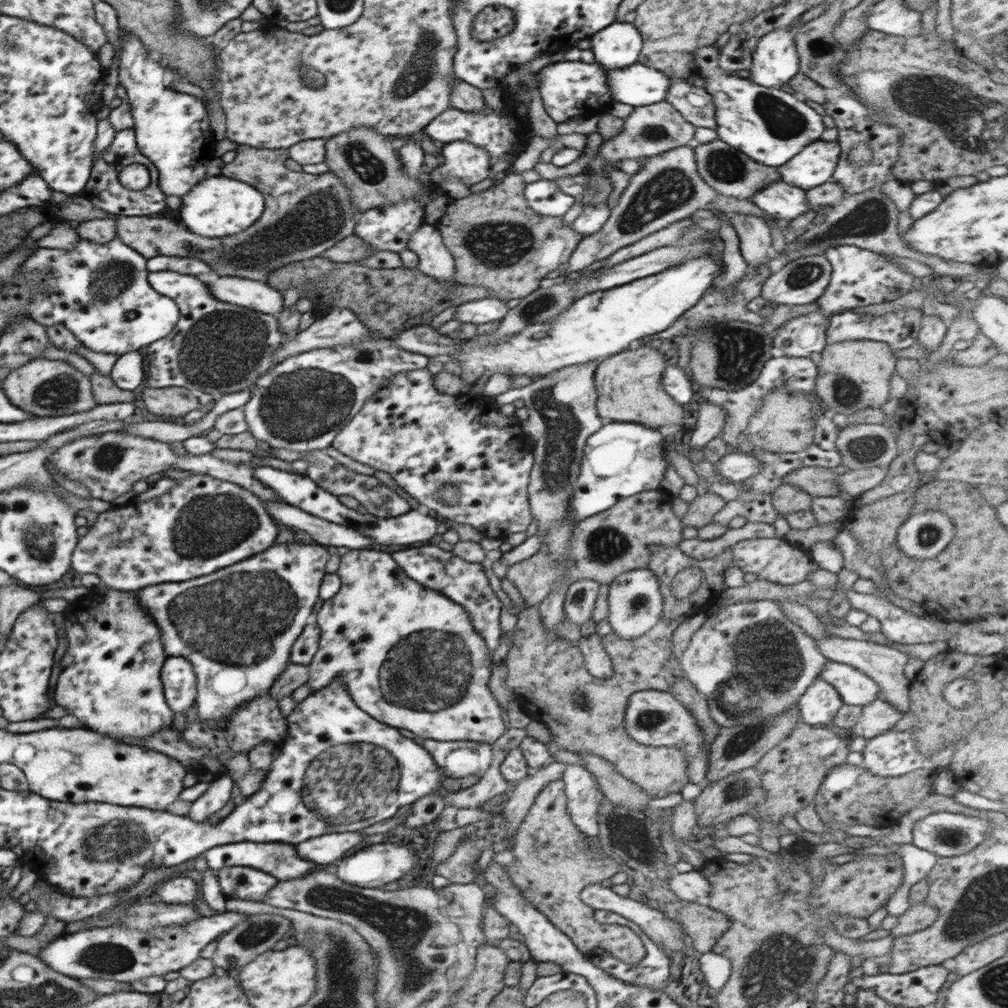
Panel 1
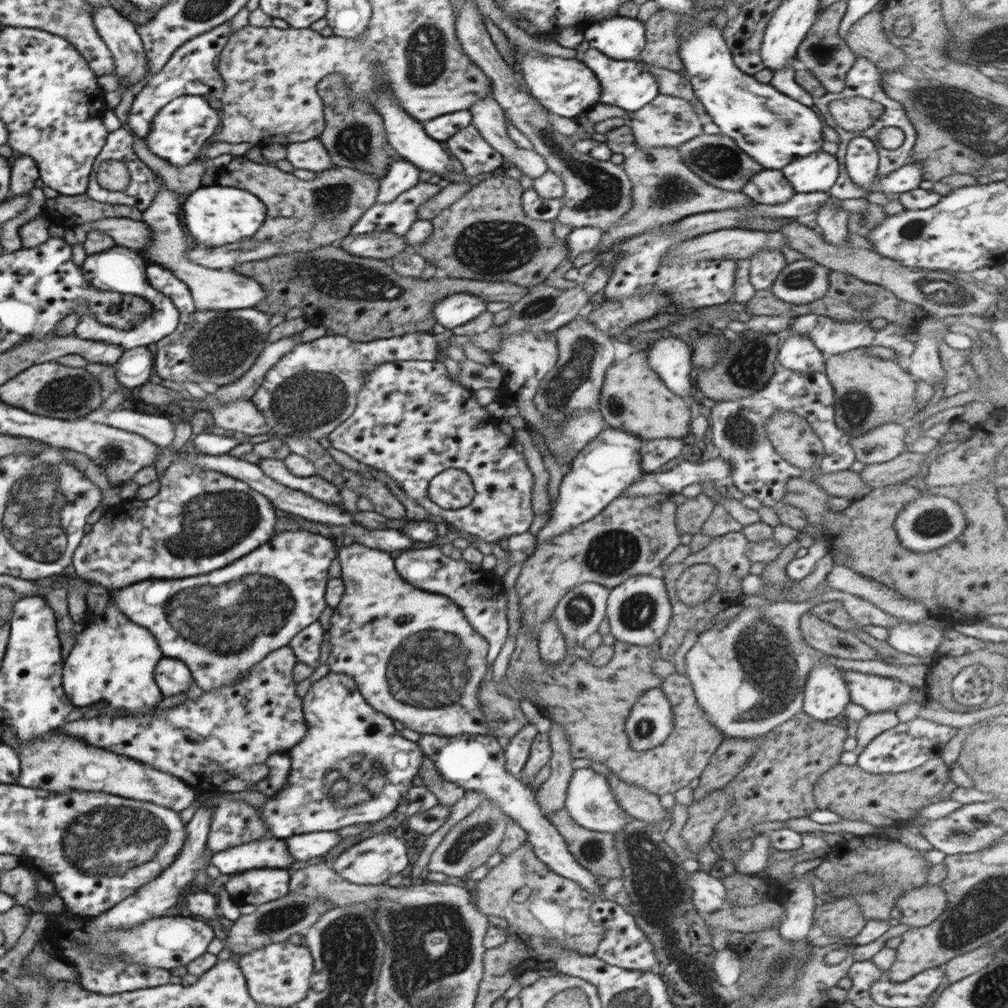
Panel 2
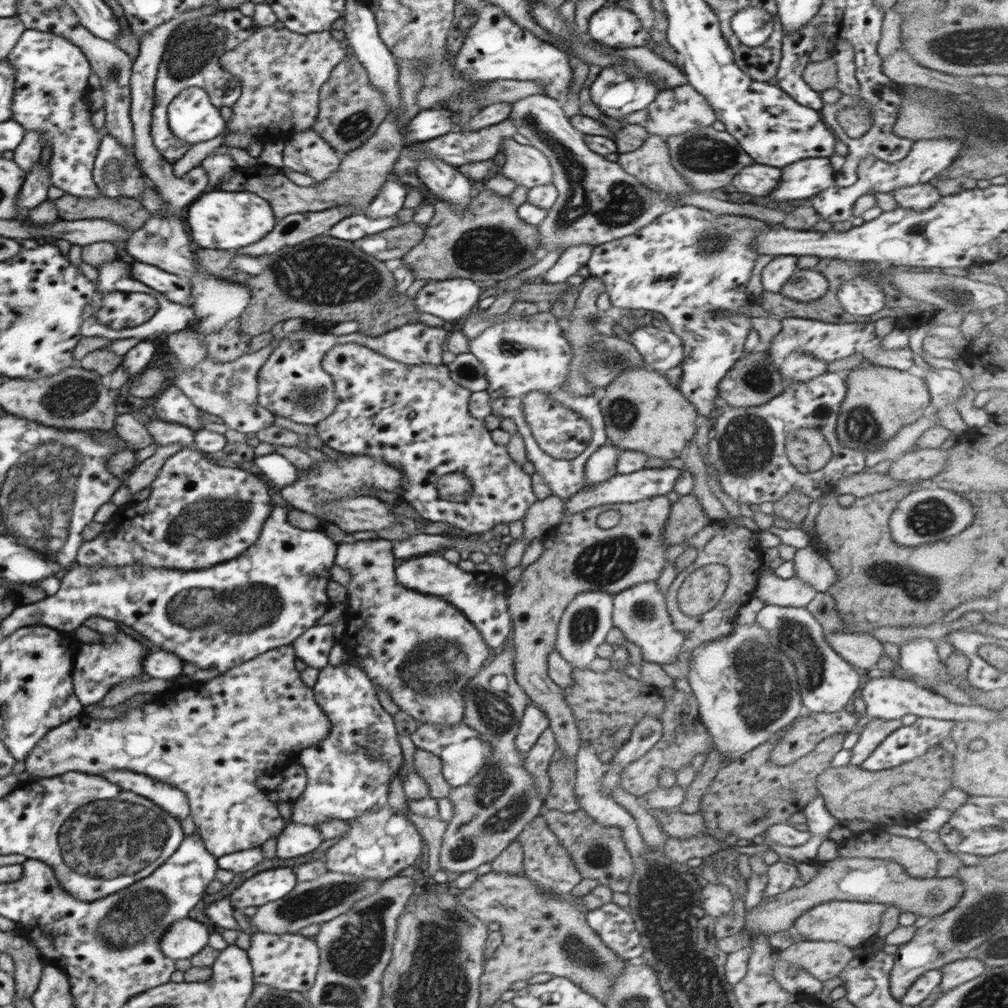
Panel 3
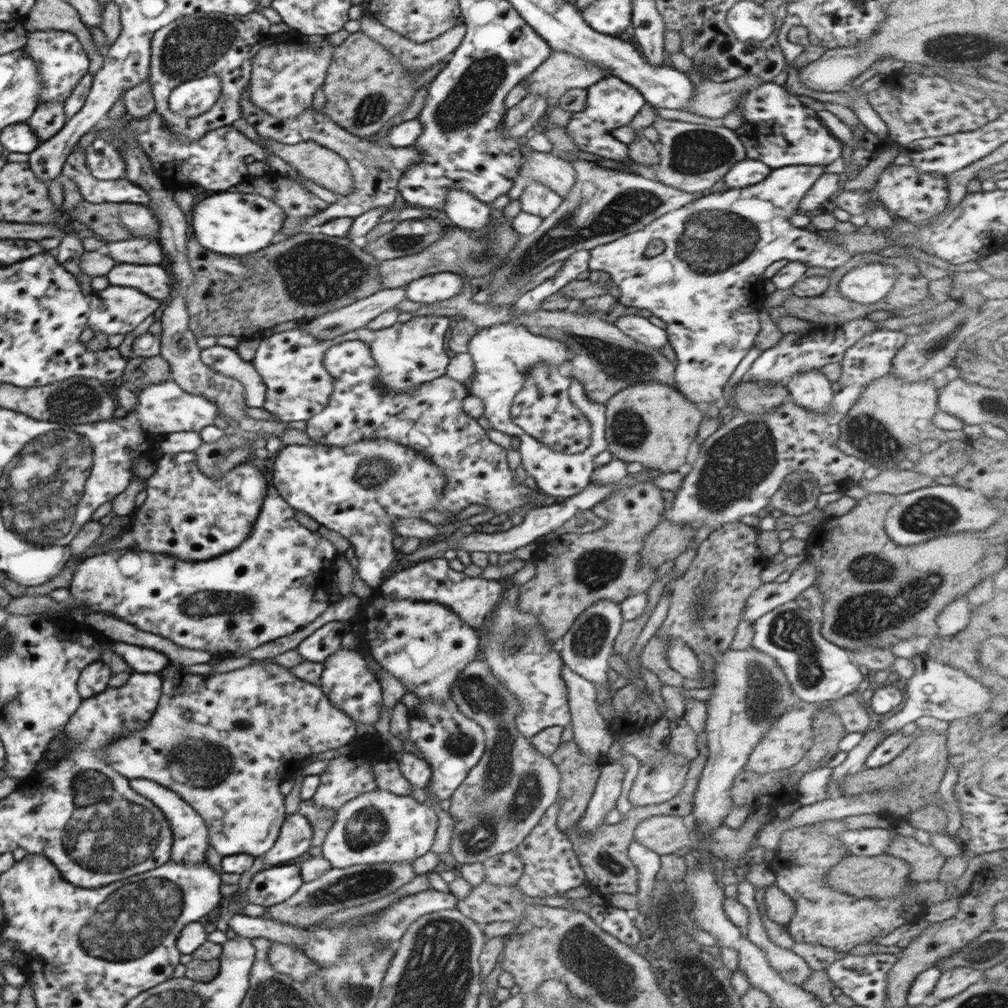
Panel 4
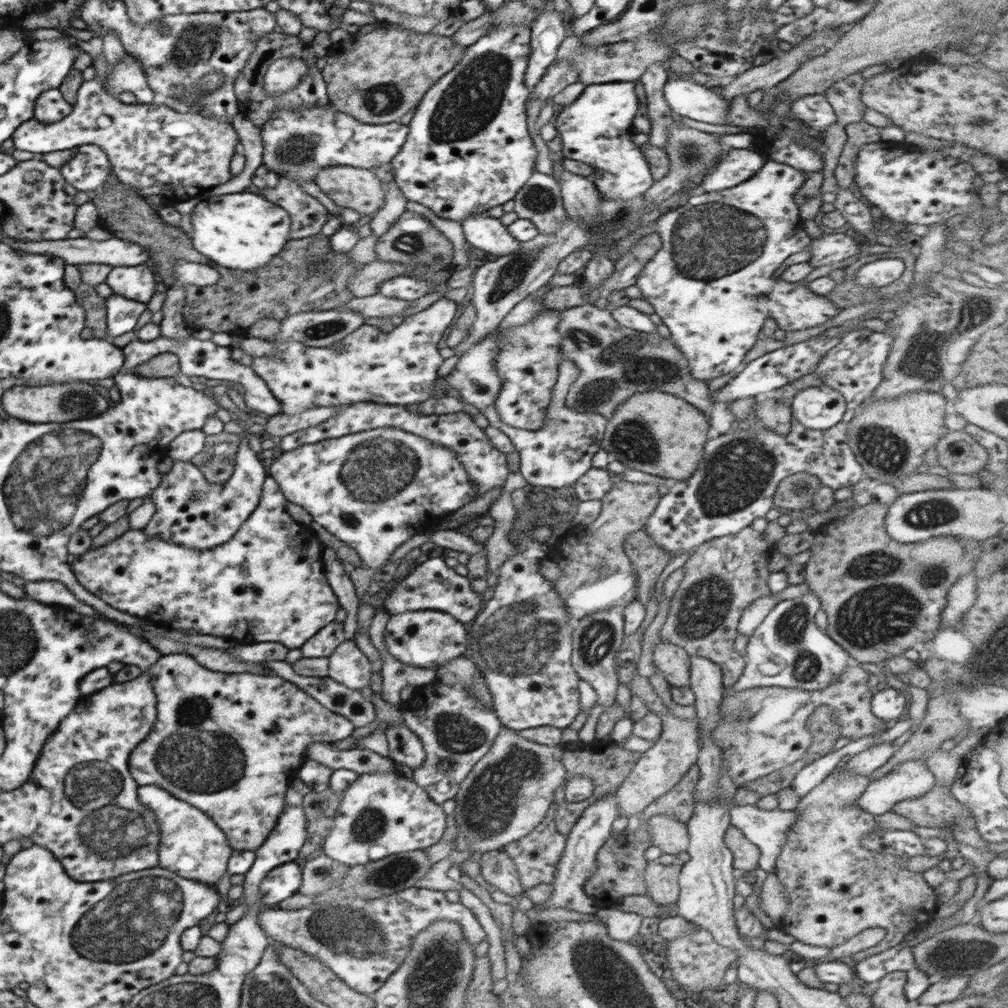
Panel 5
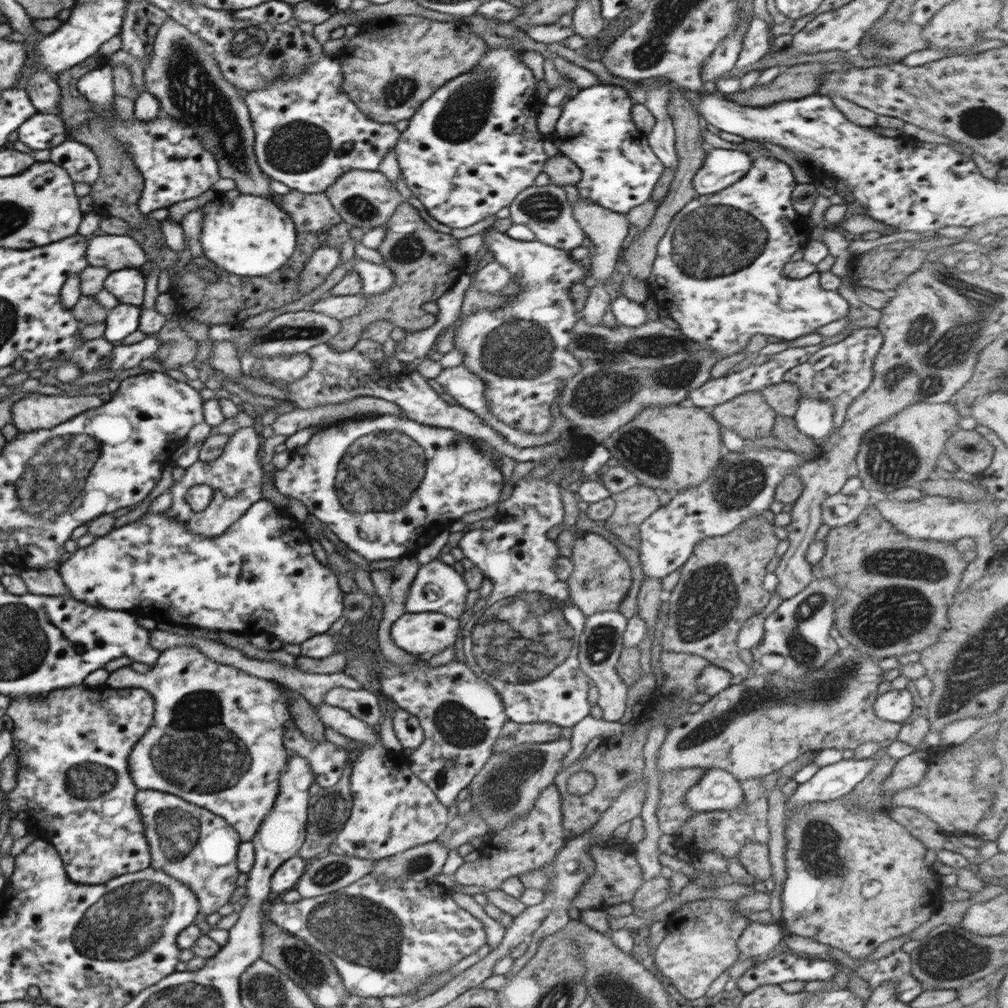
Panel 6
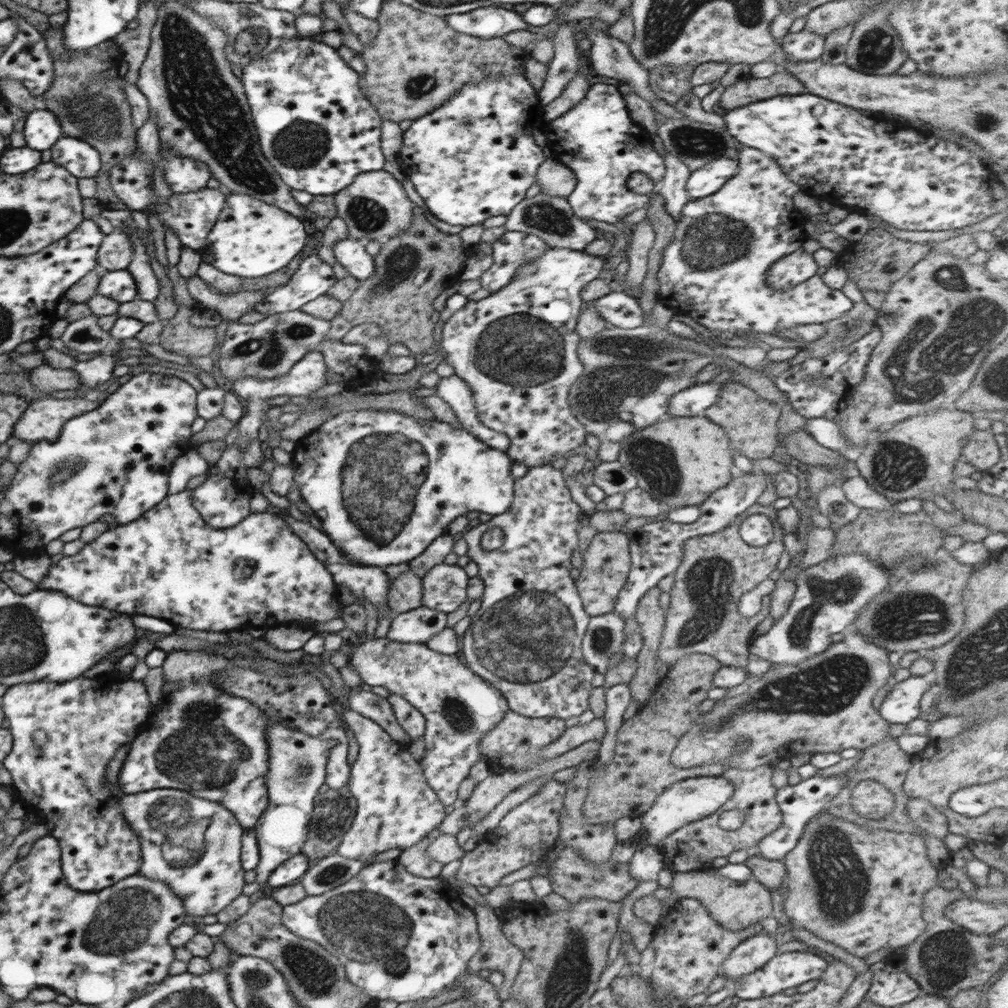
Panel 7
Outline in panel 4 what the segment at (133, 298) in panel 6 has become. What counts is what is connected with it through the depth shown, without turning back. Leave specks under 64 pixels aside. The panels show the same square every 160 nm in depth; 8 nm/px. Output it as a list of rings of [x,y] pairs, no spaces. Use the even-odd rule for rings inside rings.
[[[117,264],[106,278],[112,286],[136,288],[158,300],[172,292],[172,277],[160,265]]]

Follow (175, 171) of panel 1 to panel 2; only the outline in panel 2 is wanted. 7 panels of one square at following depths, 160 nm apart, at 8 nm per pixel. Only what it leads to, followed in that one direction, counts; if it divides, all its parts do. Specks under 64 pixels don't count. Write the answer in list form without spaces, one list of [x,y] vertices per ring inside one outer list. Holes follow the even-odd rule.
[[[110,4],[101,8],[90,5],[90,10],[93,25],[112,53],[118,78],[124,78],[130,85],[143,80],[149,70],[137,25],[124,19]],[[184,95],[175,102],[166,103],[151,120],[150,130],[143,138],[148,150],[172,166],[184,166],[193,162],[204,143],[214,135],[220,114],[208,103],[205,96]]]

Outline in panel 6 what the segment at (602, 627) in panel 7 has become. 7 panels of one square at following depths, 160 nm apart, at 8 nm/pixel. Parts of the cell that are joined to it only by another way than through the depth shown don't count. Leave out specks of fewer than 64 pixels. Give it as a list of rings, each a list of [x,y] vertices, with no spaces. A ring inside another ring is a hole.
[[[618,610],[616,611],[604,611],[591,614],[586,617],[583,631],[579,634],[579,653],[578,660],[580,663],[580,670],[592,680],[593,686],[598,687],[598,699],[597,705],[602,709],[604,716],[603,720],[610,722],[619,722],[624,716],[624,712],[627,708],[626,701],[630,686],[624,683],[623,678],[616,671],[616,662],[620,656],[620,652],[624,648],[623,634],[627,627],[627,618],[624,617]]]

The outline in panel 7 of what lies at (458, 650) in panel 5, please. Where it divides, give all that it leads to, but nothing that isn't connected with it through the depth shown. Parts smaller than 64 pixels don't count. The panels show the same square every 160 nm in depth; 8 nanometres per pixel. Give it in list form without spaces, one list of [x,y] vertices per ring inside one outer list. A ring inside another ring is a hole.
[[[425,606],[398,613],[385,637],[394,642],[426,644],[447,627],[446,615]]]

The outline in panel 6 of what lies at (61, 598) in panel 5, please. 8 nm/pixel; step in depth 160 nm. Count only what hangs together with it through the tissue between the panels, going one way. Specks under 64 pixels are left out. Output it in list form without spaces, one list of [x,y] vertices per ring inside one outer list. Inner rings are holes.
[[[32,568],[20,572],[30,593],[44,596],[63,596],[71,598],[70,589],[64,584],[56,568]]]

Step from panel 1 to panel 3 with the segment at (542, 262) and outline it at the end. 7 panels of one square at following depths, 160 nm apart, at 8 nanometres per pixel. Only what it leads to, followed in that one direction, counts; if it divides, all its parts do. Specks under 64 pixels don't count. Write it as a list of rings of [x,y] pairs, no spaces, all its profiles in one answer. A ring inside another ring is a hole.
[[[484,189],[472,197],[464,212],[456,212],[446,201],[438,201],[433,208],[434,217],[426,228],[424,240],[402,258],[414,280],[469,279],[472,281],[504,281],[536,263],[538,228],[518,218],[518,206],[510,196],[500,196]]]

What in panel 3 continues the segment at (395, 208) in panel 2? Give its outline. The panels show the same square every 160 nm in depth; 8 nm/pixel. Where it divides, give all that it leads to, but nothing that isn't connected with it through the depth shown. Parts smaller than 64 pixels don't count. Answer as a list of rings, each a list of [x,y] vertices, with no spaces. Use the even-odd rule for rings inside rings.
[[[358,213],[345,217],[336,225],[331,226],[327,234],[338,240],[346,240],[353,243],[356,240],[378,234],[390,228],[399,226],[400,220],[398,216],[388,216],[388,218],[380,218],[380,220],[372,220],[368,218],[366,213]]]

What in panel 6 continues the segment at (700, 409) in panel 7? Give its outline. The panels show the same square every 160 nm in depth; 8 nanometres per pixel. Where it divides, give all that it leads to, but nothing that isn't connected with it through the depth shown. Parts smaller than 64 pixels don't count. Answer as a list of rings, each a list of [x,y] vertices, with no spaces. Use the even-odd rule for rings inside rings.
[[[819,343],[814,346],[804,346],[804,348],[789,347],[780,354],[774,354],[771,356],[768,362],[760,364],[760,366],[748,366],[745,369],[733,373],[726,374],[717,379],[710,379],[705,382],[700,388],[693,390],[687,398],[686,404],[692,404],[694,406],[703,408],[707,411],[719,404],[732,400],[735,396],[740,396],[745,392],[757,392],[760,393],[767,386],[784,381],[784,375],[786,375],[792,368],[803,364],[808,358],[823,348],[823,343]]]

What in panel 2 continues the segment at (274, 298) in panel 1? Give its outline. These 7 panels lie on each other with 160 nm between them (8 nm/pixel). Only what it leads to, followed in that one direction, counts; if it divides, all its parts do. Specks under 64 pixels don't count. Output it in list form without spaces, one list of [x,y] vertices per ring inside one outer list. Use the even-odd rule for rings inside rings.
[[[165,183],[156,193],[155,199],[150,203],[150,207],[143,213],[142,222],[148,224],[150,236],[154,236],[148,241],[148,248],[144,256],[148,258],[148,263],[164,266],[170,270],[181,282],[184,282],[190,290],[196,308],[201,311],[209,310],[240,310],[256,306],[264,297],[266,291],[253,280],[233,270],[212,269],[198,265],[188,260],[186,252],[186,242],[184,242],[184,232],[180,228],[180,211],[184,197],[174,191],[170,191]]]

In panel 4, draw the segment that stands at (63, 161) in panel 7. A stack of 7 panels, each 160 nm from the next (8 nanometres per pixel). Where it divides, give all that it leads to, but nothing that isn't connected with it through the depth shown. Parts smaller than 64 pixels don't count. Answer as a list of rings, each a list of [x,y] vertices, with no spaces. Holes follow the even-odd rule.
[[[98,137],[85,153],[87,167],[94,178],[103,182],[125,181],[125,162],[111,142]]]

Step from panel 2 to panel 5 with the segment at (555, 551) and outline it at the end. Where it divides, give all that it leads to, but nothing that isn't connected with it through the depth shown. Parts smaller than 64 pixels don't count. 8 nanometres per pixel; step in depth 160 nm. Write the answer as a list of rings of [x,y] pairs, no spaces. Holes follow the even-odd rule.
[[[616,480],[608,494],[602,498],[602,511],[600,511],[598,518],[590,524],[589,532],[585,538],[574,540],[572,545],[570,542],[563,544],[562,575],[558,576],[557,580],[549,581],[559,598],[565,600],[565,610],[569,612],[569,618],[579,620],[590,613],[604,609],[612,607],[622,609],[627,602],[632,602],[637,598],[637,574],[626,551],[623,550],[623,543],[629,534],[642,530],[652,513],[656,511],[656,506],[661,498],[655,484]]]

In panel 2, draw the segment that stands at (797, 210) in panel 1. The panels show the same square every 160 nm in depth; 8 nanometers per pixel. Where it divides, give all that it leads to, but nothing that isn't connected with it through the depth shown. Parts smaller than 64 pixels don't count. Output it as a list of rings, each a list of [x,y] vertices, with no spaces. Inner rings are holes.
[[[761,170],[742,187],[741,190],[757,204],[782,204],[795,195],[793,186],[790,186],[780,170]]]

